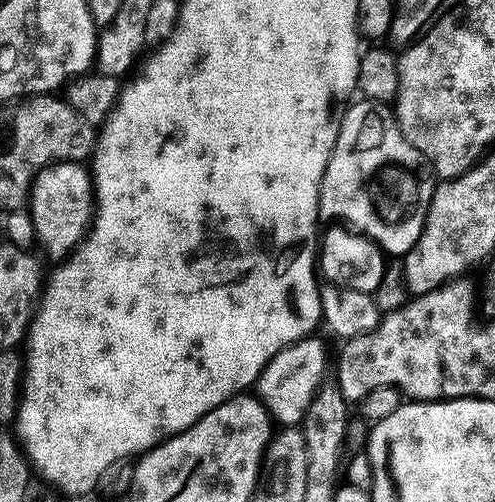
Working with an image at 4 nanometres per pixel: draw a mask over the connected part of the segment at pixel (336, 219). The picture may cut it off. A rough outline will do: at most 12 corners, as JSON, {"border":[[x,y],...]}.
{"border":[[384,104],[339,121],[317,216],[403,255],[435,174]]}

